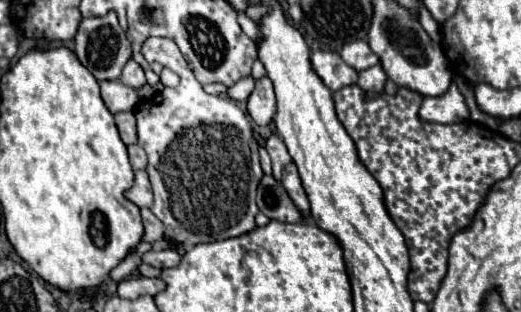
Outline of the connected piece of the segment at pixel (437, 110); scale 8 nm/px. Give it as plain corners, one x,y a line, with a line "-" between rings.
453,81
443,95
425,97
419,109
423,121
431,123
461,123
469,119
469,109
465,105
465,97

